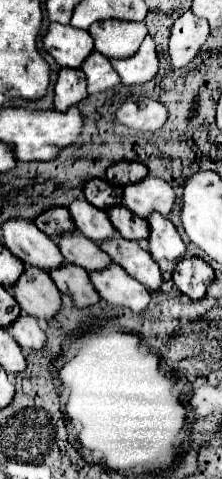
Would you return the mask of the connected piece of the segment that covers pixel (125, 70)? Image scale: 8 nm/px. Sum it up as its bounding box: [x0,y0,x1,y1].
[111,36,159,86]

